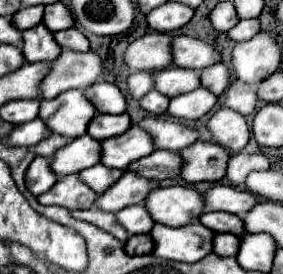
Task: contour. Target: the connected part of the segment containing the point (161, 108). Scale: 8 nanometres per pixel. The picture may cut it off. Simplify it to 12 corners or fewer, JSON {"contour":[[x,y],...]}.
{"contour":[[149,91],[141,107],[153,115],[165,115],[169,99]]}

